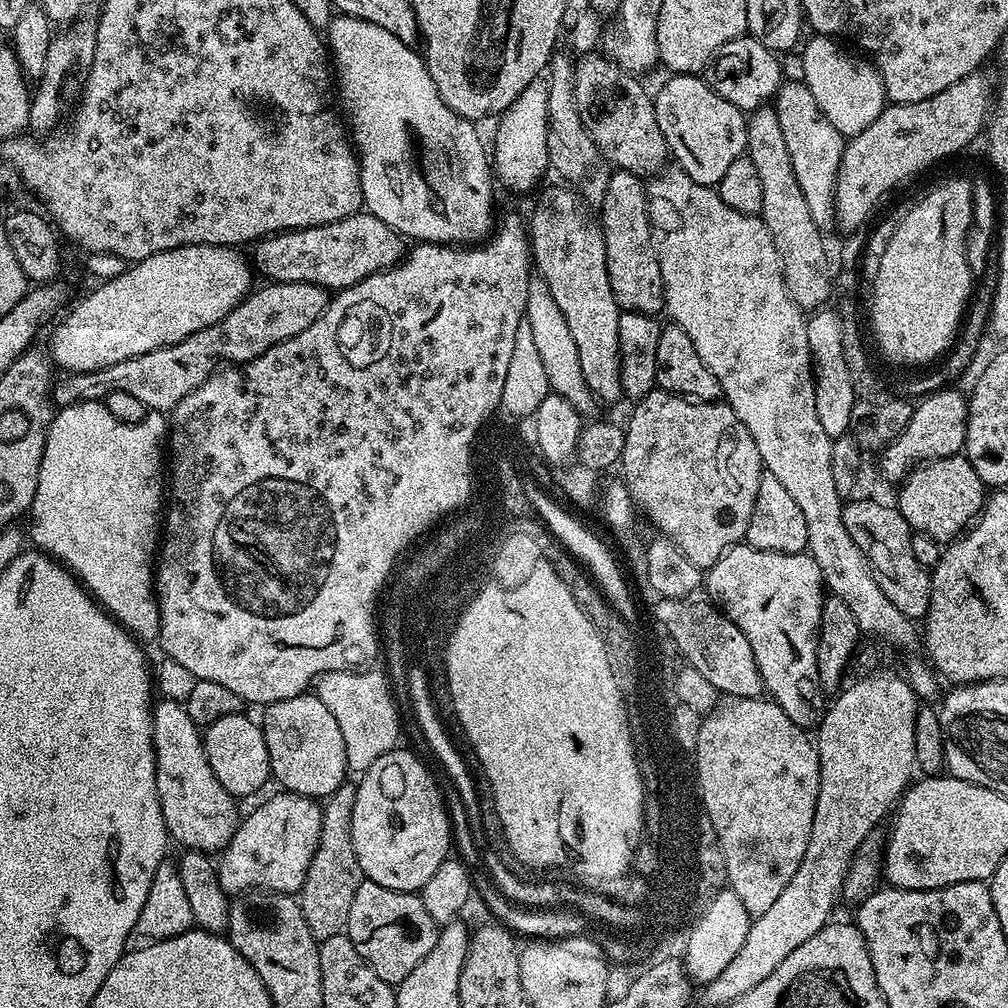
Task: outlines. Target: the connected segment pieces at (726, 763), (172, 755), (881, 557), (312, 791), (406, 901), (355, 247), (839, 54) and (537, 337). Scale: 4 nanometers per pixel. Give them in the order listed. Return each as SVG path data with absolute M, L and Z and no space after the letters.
M724 696L701 719L698 742L694 749L694 759L700 802L714 826L726 862L727 887L742 900L742 905L752 918L766 914L766 910L770 910L770 906L774 906L778 894L782 894L782 890L786 890L790 878L794 878L794 874L802 862L802 854L806 854L806 846L810 842L810 830L816 820L814 810L816 809L818 790L820 789L820 755L816 753L815 743L810 739L809 733L805 729L800 728L794 722L790 722L790 718L786 718L786 714L776 705L775 700L754 696Z
M161 699L155 705L152 713L152 741L156 747L156 789L169 837L175 843L177 840L178 843L185 844L184 848L193 852L213 854L212 852L219 853L227 848L238 823L237 801L225 790L222 782L214 778L214 770L210 770L210 762L206 758L201 729L190 718L183 704Z
M849 499L843 505L842 522L846 526L846 531L850 534L850 538L854 538L854 542L858 542L858 550L862 550L862 554L866 554L868 565L876 574L878 586L882 586L882 590L888 593L890 602L894 602L894 606L898 606L898 610L902 610L902 614L909 616L913 622L919 621L928 614L932 578L929 569L923 568L918 562L918 558L914 558L914 550L910 550L912 527L906 522L899 507L892 505L891 508L890 505L883 504L880 500L856 499Z
M315 694L279 700L267 705L263 712L262 727L268 761L272 767L271 775L280 783L281 789L313 798L327 798L345 783L348 763L346 762L346 742L342 742L342 730L338 730L338 721L334 719L334 714L326 710L324 703Z
M361 879L354 902L350 902L346 934L378 978L393 986L402 983L406 974L410 974L410 970L430 954L437 931L434 918L426 914L426 906L422 906L417 893L390 890L386 886L378 886L378 882L373 880Z
M361 210L352 216L335 220L322 226L313 228L298 228L294 232L281 232L275 236L265 236L255 245L256 264L260 272L272 282L310 282L318 284L329 290L343 290L362 282L367 276L376 272L386 272L389 268L396 267L406 255L405 237L395 232L386 222L372 215L367 210Z
M816 34L811 38L813 40L808 45L803 45L803 82L810 94L814 94L814 102L818 102L830 126L834 126L834 130L838 130L846 138L857 136L885 110L886 93L880 71L871 59L863 55L851 56L846 49L839 48L836 45L839 43L833 37Z
M538 274L533 275L528 282L524 318L530 322L531 336L534 338L539 357L542 358L542 367L546 370L551 391L566 398L577 412L587 414L595 404L598 404L597 397L593 395L582 375L578 348L570 335L569 326L566 325L566 318L563 317L562 310L558 310L558 302L554 302L554 294L550 294L546 282Z

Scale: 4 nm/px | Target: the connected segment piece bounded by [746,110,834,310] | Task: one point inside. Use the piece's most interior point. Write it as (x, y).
(796, 235)

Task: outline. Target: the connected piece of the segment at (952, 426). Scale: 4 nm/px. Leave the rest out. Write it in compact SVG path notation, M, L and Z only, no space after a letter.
M941 390L927 393L912 412L908 425L879 453L880 472L888 480L900 482L917 466L941 456L954 456L963 449L968 425L968 405L965 393Z

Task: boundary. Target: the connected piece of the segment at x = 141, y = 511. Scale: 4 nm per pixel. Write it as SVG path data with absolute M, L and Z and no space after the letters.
M87 400L81 404L71 404L59 409L48 423L46 442L42 450L42 462L38 474L38 486L34 490L34 498L30 509L32 516L32 540L37 549L54 557L70 569L82 581L85 589L119 623L123 624L133 636L141 641L155 641L160 634L160 605L154 591L154 557L158 552L158 533L162 528L162 497L166 492L166 480L160 477L160 452L162 456L162 441L168 434L168 420L165 413L149 411L139 424L127 424L110 414L104 402Z

